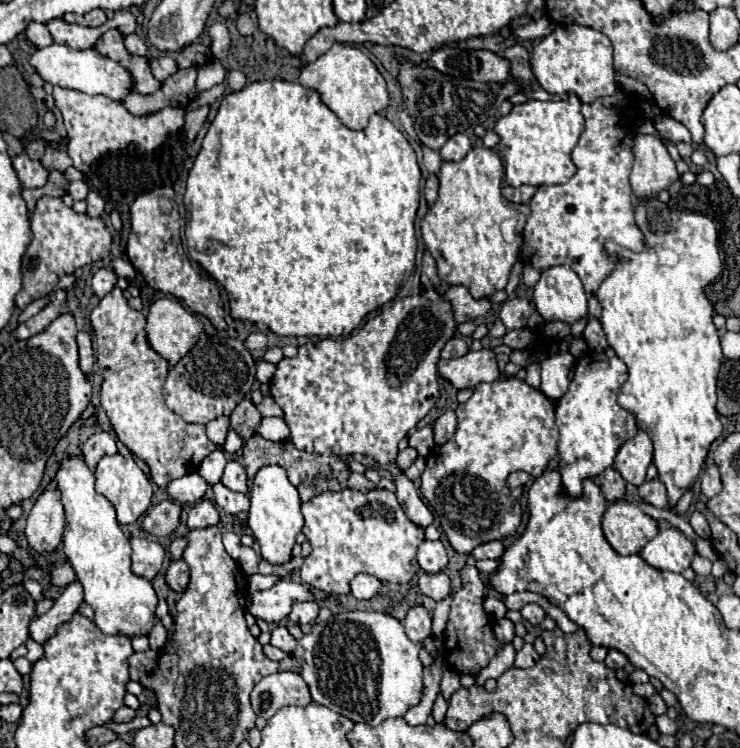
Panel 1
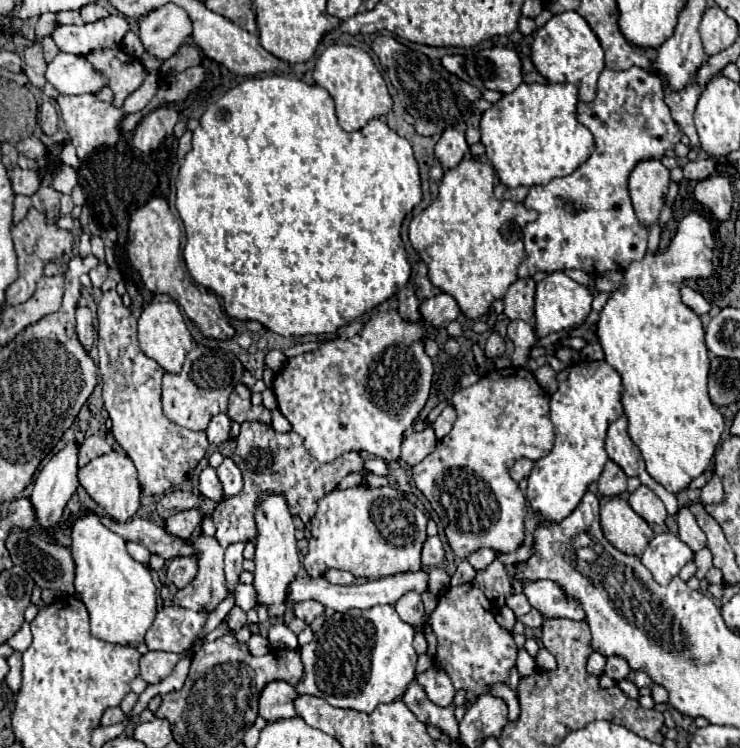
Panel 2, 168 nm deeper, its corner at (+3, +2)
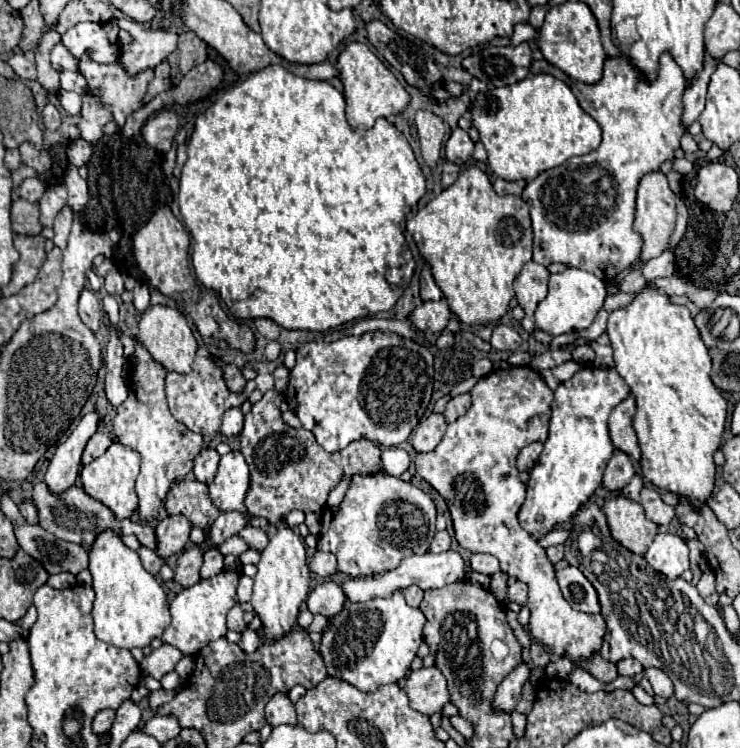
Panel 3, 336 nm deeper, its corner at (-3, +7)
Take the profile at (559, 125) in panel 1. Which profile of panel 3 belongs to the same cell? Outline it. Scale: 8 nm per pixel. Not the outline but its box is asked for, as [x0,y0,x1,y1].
[470,73,602,181]

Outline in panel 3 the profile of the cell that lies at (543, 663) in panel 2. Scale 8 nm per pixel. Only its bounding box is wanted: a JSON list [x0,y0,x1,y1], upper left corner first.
[568,667,604,693]

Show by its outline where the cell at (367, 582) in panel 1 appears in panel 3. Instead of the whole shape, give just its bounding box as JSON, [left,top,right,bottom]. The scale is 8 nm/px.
[308,551,336,577]

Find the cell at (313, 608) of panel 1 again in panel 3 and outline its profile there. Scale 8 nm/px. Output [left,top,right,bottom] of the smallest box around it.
[308,581,348,617]

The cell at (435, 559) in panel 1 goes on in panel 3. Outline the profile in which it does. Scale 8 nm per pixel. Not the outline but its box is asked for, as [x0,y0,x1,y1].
[430,531,450,553]

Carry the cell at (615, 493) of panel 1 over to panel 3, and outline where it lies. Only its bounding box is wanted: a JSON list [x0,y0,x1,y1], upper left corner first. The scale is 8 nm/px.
[604,449,634,491]

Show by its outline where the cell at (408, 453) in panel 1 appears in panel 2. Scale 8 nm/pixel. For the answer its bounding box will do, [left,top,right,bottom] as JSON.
[402,428,436,466]

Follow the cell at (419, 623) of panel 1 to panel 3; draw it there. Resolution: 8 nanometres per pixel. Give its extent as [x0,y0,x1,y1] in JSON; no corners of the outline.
[404,585,424,607]

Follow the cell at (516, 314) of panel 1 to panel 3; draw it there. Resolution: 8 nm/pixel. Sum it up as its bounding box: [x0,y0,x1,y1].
[514,261,550,333]

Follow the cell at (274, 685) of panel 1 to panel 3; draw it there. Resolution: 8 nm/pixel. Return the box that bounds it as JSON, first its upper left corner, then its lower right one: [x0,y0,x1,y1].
[266,693,296,727]

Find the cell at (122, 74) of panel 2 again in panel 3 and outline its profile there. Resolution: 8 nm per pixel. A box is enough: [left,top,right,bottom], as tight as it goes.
[78,61,154,129]

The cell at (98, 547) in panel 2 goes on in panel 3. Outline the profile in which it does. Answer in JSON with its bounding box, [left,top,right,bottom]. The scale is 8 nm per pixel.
[90,531,170,649]

